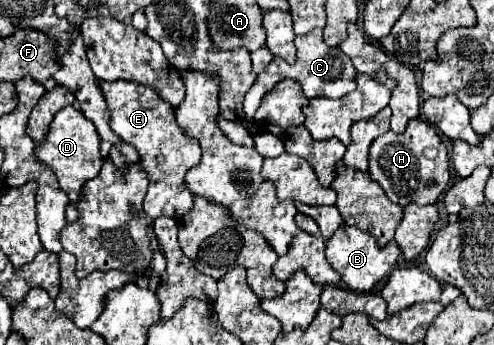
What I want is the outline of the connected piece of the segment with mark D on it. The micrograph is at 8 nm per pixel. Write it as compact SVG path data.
M65 106L55 120L51 122L49 134L45 138L43 144L37 146L35 150L35 158L43 164L49 164L51 170L55 172L59 186L63 192L67 194L77 194L81 196L81 188L87 180L95 178L103 166L103 156L99 152L99 134L93 126L93 122L89 122L79 110L75 110L73 106Z

